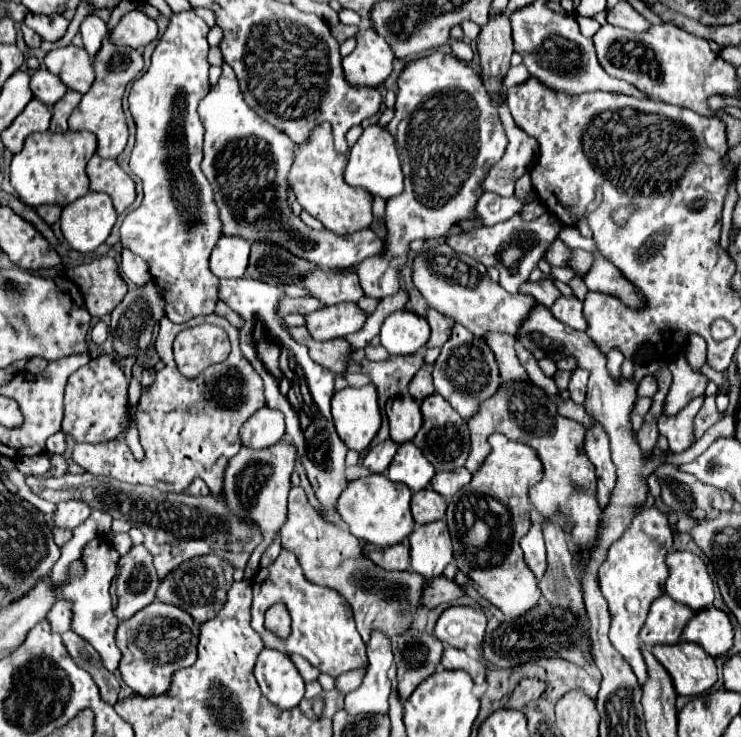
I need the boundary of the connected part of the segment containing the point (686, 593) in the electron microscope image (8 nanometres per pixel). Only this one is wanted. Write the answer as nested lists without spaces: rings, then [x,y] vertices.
[[[672,551],[666,557],[666,565],[670,571],[666,593],[674,601],[688,605],[692,611],[700,611],[712,605],[714,585],[704,561],[698,555],[690,551]]]

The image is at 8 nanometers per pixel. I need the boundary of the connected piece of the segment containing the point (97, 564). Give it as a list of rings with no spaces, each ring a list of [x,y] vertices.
[[[100,535],[96,539],[92,539],[84,549],[82,549],[82,561],[86,567],[86,573],[82,573],[80,577],[72,577],[72,581],[62,589],[62,597],[66,601],[72,603],[72,623],[70,629],[80,635],[82,639],[86,639],[102,657],[104,667],[114,673],[118,669],[120,663],[120,649],[116,647],[116,627],[118,627],[118,619],[112,613],[112,599],[108,593],[110,581],[116,573],[116,563],[118,563],[120,555],[118,551],[112,547],[112,543]]]

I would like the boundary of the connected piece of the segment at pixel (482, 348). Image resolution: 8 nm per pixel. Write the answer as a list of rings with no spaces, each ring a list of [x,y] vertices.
[[[454,323],[450,339],[444,343],[440,357],[434,363],[432,375],[434,375],[436,393],[440,393],[460,413],[462,419],[470,419],[472,415],[476,415],[478,405],[484,399],[492,397],[500,385],[494,353],[486,345],[486,341],[474,337],[460,323]]]

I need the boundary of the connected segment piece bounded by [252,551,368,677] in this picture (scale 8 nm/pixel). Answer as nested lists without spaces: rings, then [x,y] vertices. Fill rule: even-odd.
[[[282,551],[280,557],[270,567],[260,569],[252,579],[252,589],[254,589],[252,627],[260,633],[266,647],[278,649],[286,655],[294,651],[304,659],[308,659],[316,669],[320,669],[320,673],[328,673],[332,677],[338,677],[352,669],[364,669],[368,665],[364,651],[366,645],[360,633],[356,631],[348,601],[344,601],[344,597],[340,597],[340,593],[336,593],[334,589],[306,581],[294,553]],[[280,601],[288,607],[292,615],[292,633],[288,639],[276,641],[276,635],[264,629],[264,613],[270,605]]]

